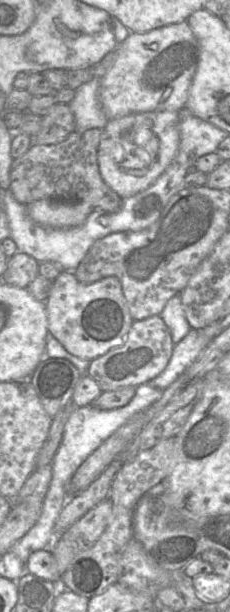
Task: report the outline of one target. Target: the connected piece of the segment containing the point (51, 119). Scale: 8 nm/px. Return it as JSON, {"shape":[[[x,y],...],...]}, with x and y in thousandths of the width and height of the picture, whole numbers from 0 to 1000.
{"shape":[[[248,168],[183,190],[170,216],[135,222],[139,237],[252,234],[326,211],[326,194],[300,170]]]}

